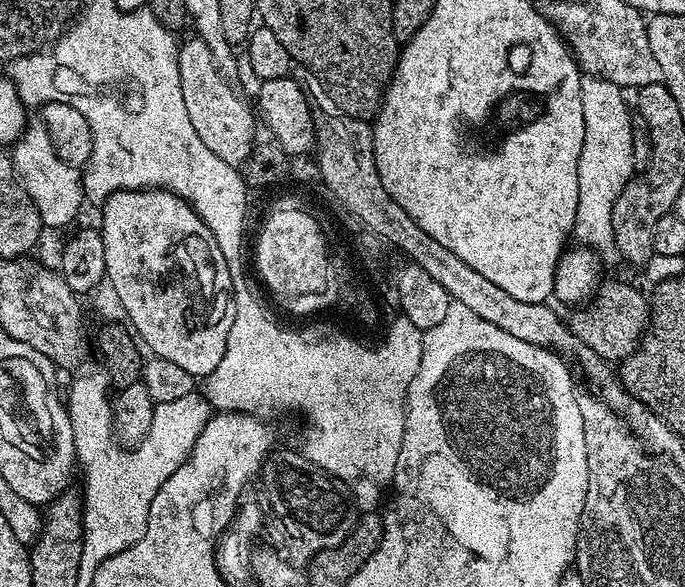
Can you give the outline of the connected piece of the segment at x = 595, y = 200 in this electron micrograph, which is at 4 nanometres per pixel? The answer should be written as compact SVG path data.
M585 75L580 85L582 98L582 122L584 123L584 141L582 154L578 158L578 214L574 214L572 236L577 245L590 248L605 265L617 263L618 253L614 242L614 202L633 179L632 167L636 164L636 148L632 145L632 116L628 113L625 93L614 82L603 80L601 76Z

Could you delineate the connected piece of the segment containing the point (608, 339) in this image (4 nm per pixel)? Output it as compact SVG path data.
M620 280L601 283L592 298L573 312L576 313L566 320L568 329L580 339L583 347L594 350L594 354L609 362L623 362L635 354L650 328L649 297Z

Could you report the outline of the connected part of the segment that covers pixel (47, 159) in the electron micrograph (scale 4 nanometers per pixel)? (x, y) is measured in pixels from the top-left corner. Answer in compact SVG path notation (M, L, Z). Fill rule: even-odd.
M34 120L25 127L19 140L15 141L11 151L13 164L21 184L38 207L41 225L50 228L62 228L72 223L84 204L84 183L81 171L60 159L55 146L40 120Z

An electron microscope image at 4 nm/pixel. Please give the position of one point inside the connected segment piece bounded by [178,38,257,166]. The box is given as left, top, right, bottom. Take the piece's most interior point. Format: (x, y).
(222, 120)

